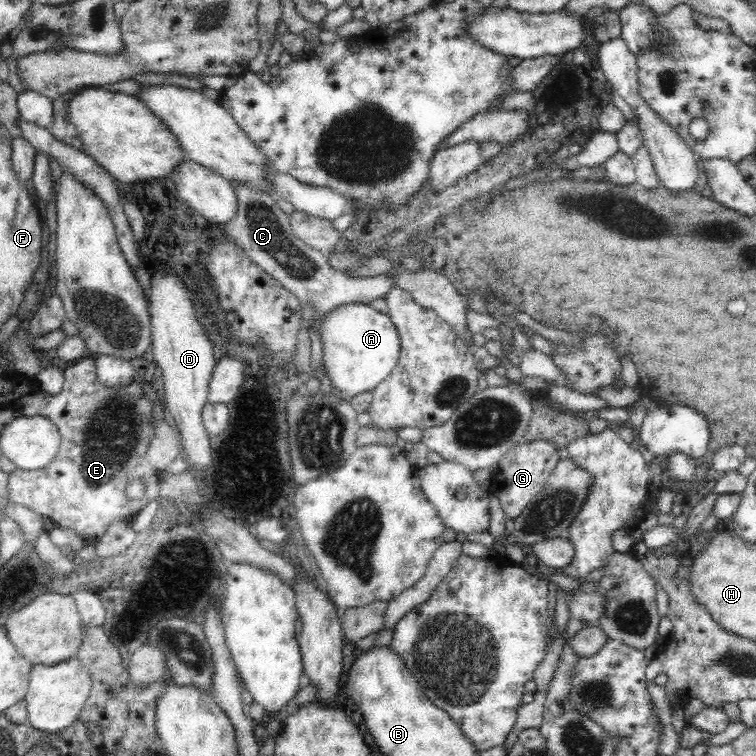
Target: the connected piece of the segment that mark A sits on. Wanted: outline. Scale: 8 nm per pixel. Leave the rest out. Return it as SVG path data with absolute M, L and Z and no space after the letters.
M346 304L333 308L322 315L320 341L323 365L320 374L328 374L334 384L333 390L340 390L352 397L373 391L386 380L398 362L400 337L388 315L376 311L366 304Z

